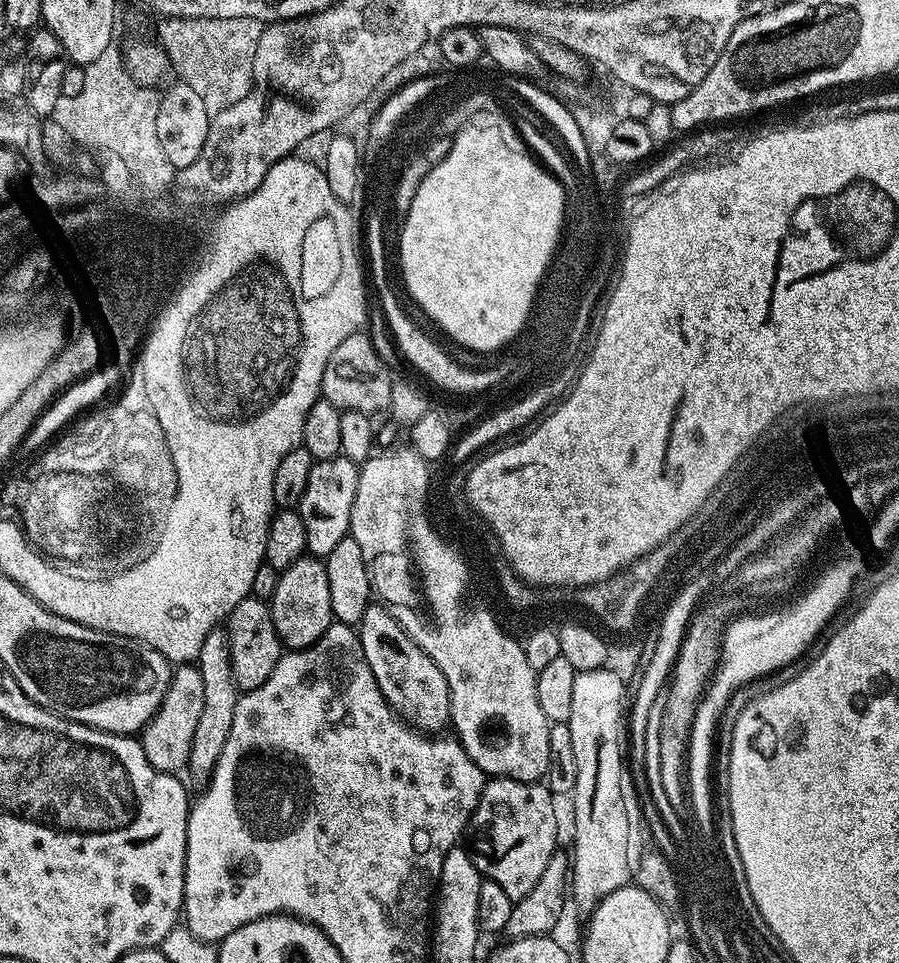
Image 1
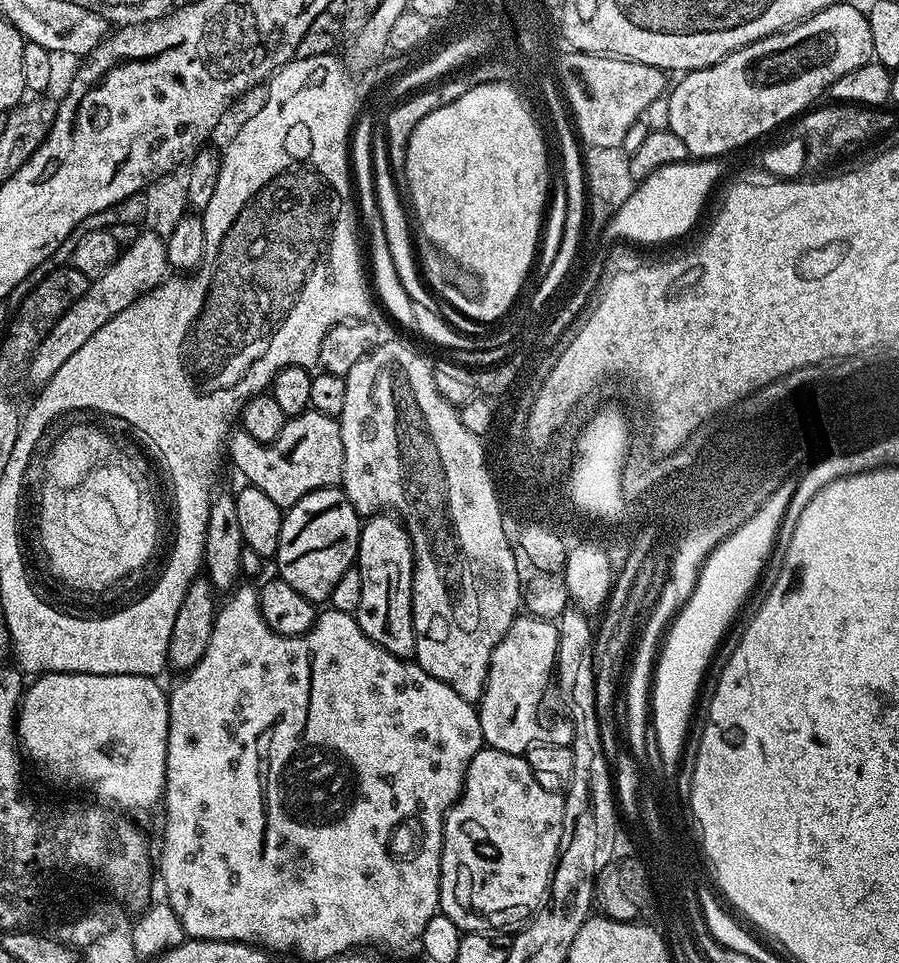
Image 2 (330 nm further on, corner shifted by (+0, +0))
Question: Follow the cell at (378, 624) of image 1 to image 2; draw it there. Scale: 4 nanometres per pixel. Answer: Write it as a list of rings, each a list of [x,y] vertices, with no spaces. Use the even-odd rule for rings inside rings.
[[[377,514],[363,521],[354,564],[362,574],[362,602],[358,602],[354,615],[366,638],[400,660],[412,660],[416,655],[412,625],[412,539],[395,515]]]

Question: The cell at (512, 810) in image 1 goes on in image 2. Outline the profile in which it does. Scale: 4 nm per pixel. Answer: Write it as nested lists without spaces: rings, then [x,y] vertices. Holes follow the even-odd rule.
[[[487,746],[481,748],[478,754],[468,763],[464,788],[460,791],[460,797],[456,799],[451,810],[444,815],[444,844],[440,850],[440,906],[439,911],[454,926],[465,932],[494,932],[507,933],[507,928],[516,930],[525,922],[532,919],[540,911],[547,895],[548,886],[552,879],[552,869],[556,867],[556,856],[560,853],[560,839],[562,838],[562,822],[564,821],[564,796],[560,792],[551,792],[542,786],[534,778],[527,759],[524,756],[506,754],[502,750],[494,750]]]

